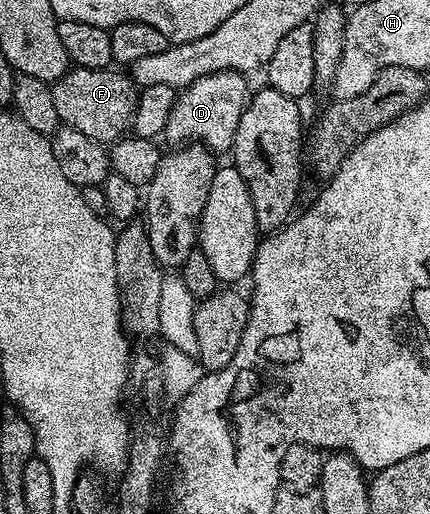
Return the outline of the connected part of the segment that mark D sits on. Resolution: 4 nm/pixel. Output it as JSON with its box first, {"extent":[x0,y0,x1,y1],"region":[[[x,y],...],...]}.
{"extent":[162,70,249,152],"region":[[[222,70],[201,76],[178,91],[162,132],[162,137],[167,138],[168,147],[182,148],[188,144],[198,144],[212,152],[230,151],[235,145],[237,124],[249,101],[249,89],[243,78],[246,77],[238,70]]]}

